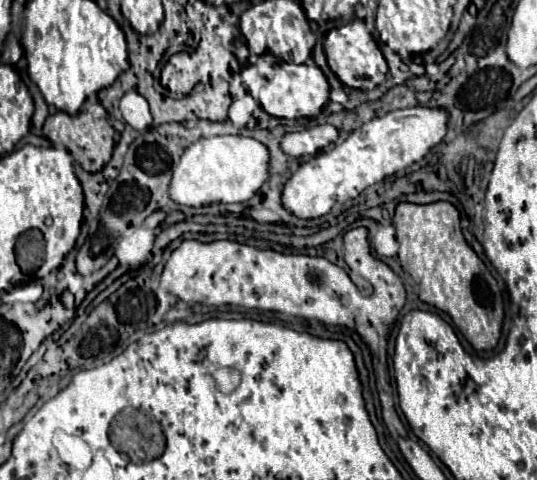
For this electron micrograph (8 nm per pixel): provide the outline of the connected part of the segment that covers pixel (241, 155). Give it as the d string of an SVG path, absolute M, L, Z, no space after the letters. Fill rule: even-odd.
M245 136L199 138L185 148L173 172L169 194L181 206L207 206L215 202L245 202L269 180L271 154L265 144Z

